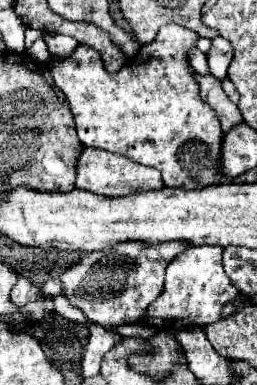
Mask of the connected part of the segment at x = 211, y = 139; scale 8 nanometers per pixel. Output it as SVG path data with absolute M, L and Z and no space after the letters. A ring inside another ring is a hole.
M165 24L157 32L157 38L149 44L143 44L141 52L137 52L137 56L133 56L133 60L129 60L129 64L125 64L121 72L115 72L113 76L105 72L105 66L97 52L81 44L67 60L55 60L51 66L51 74L57 88L67 96L81 144L121 154L143 166L157 168L163 176L165 186L171 188L191 190L223 182L215 172L223 130L217 124L217 116L213 116L213 110L205 108L205 104L197 100L197 82L193 80L193 70L185 60L185 50L193 48L197 38L197 34L179 24Z

